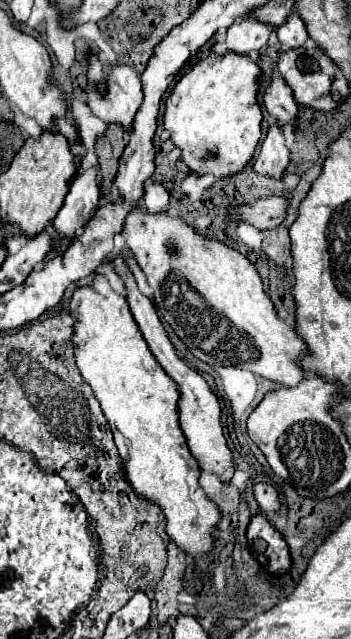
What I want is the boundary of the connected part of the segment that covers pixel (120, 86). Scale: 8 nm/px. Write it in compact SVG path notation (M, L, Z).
M90 54L88 62L90 62L90 66L88 66L88 82L98 84L98 80L106 80L106 84L108 84L106 100L98 100L98 96L94 96L94 92L88 92L88 106L92 108L92 112L100 120L104 120L106 124L120 124L126 130L126 134L128 134L132 130L134 116L140 110L142 98L144 98L142 86L140 86L140 78L136 76L136 72L130 66L122 66L122 64L106 66L106 64L102 64L96 54Z

